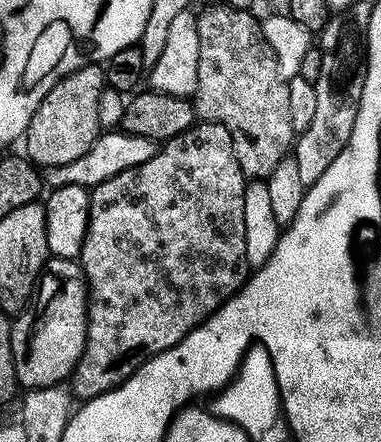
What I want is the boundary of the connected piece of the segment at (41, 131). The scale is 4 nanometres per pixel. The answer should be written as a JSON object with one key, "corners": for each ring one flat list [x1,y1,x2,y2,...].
{"corners":[[92,63,62,77,49,91,49,95,41,99,37,111,33,111,33,119,25,134,26,156,36,166,48,170,73,163,73,159,81,159,81,155,93,147,101,132,97,119,97,101,104,86,104,66]]}

